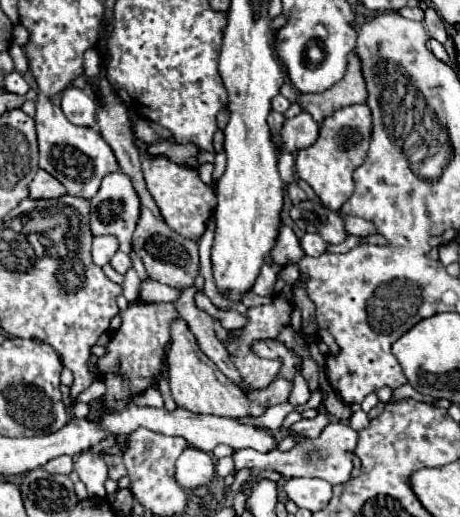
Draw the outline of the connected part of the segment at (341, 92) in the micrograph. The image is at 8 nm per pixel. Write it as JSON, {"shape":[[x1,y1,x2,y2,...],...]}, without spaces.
{"shape":[[349,53,345,77,323,93,301,95,299,103,303,111,307,111,315,121,321,121,333,111,355,103,365,103,365,99,367,99,367,89,361,75,361,61,357,53]]}

